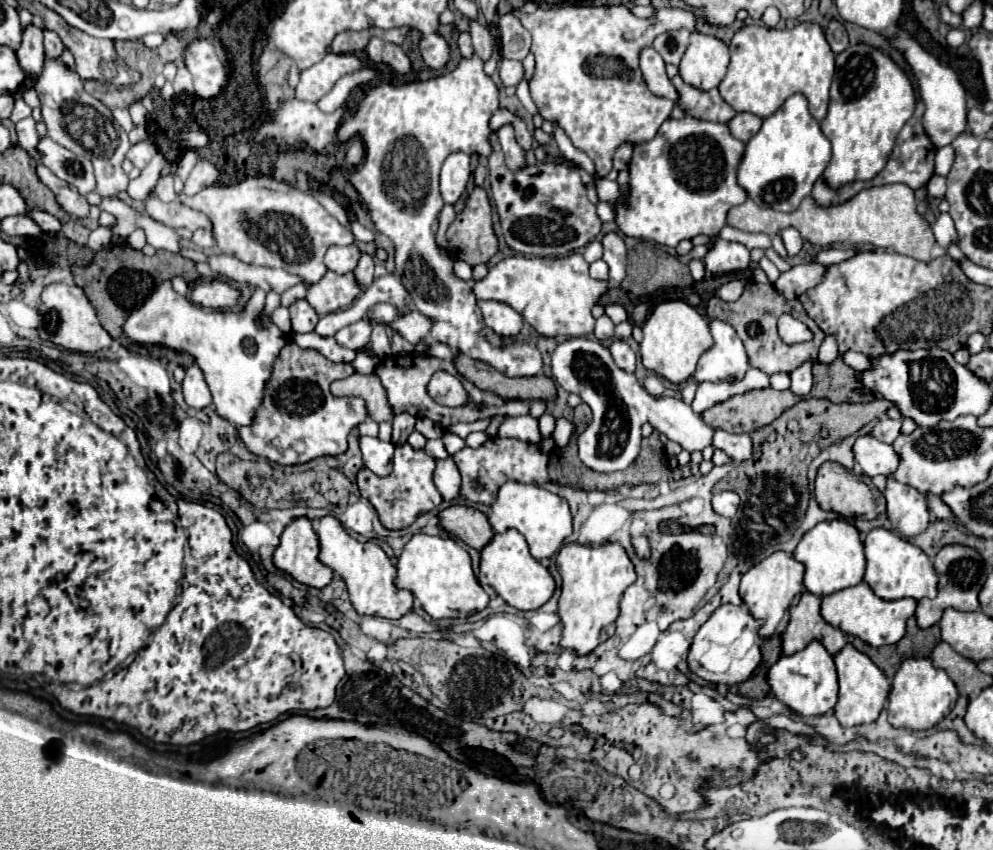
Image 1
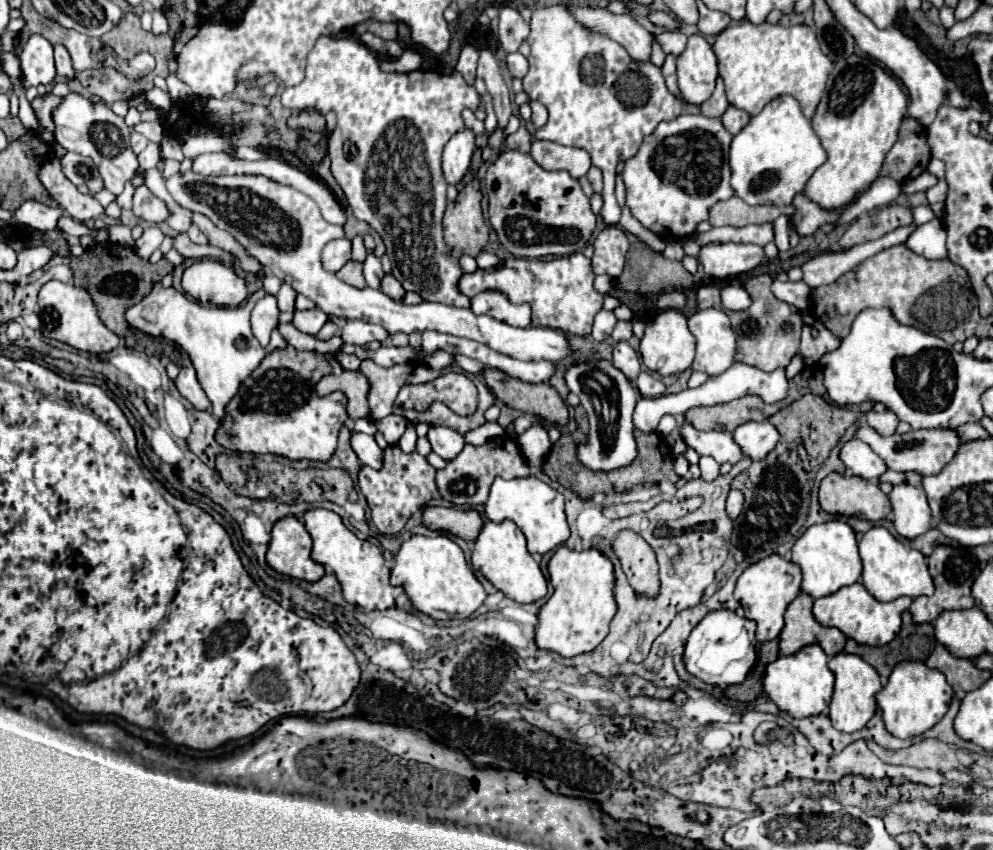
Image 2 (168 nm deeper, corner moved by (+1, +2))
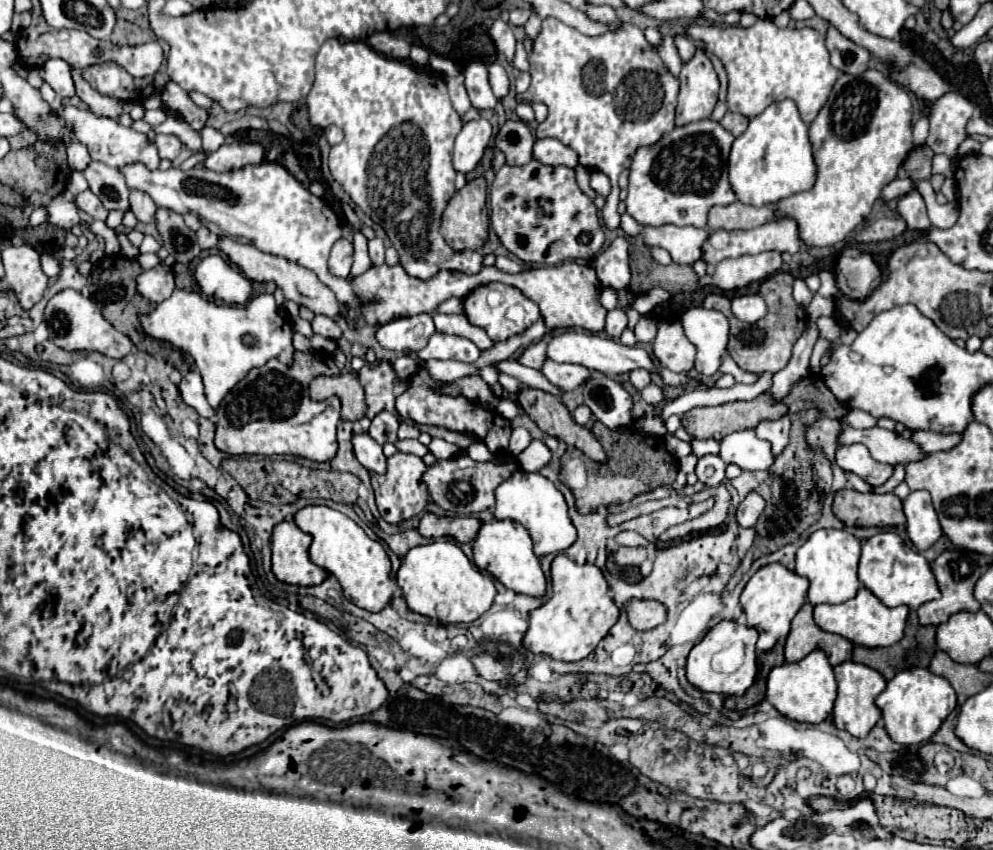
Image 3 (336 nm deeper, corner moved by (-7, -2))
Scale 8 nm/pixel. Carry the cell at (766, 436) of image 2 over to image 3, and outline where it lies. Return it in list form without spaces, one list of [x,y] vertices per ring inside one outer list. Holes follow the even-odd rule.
[[[783,416],[781,420],[775,420],[775,422],[761,422],[755,428],[755,434],[761,440],[767,440],[771,444],[773,454],[777,456],[789,444],[789,430],[791,430],[791,420],[789,420],[789,416]]]

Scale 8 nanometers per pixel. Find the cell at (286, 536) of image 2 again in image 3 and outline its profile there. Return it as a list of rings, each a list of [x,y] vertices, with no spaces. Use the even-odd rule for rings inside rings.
[[[285,520],[273,528],[271,546],[277,580],[297,586],[315,586],[327,578],[327,572],[309,558],[311,536],[307,536],[293,520]]]

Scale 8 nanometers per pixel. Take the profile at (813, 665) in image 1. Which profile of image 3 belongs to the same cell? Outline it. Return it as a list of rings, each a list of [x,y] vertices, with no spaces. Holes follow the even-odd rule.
[[[815,650],[799,662],[785,662],[771,670],[767,680],[767,700],[787,718],[805,722],[805,724],[819,724],[827,720],[833,712],[833,702],[837,696],[837,682],[833,676],[833,666],[829,664],[823,650]]]

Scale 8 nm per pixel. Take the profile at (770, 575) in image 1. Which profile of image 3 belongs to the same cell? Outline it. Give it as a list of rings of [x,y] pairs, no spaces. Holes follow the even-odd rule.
[[[779,562],[767,564],[751,576],[745,590],[741,592],[741,606],[747,614],[747,624],[759,632],[759,640],[757,640],[759,650],[763,652],[771,650],[779,640],[787,638],[793,616],[807,600],[807,590],[809,590],[809,580],[795,574],[793,570],[787,570]]]

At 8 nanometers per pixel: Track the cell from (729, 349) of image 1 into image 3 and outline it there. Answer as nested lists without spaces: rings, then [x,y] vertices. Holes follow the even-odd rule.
[[[699,306],[689,308],[681,316],[681,324],[687,338],[697,348],[695,370],[703,376],[717,374],[723,356],[729,352],[729,320],[717,310],[707,310]]]

